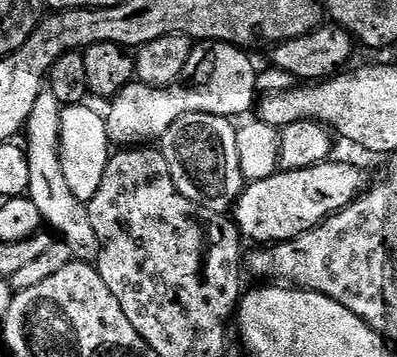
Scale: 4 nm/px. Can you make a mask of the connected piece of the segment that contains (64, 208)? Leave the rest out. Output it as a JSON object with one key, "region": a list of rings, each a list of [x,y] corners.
{"region":[[[43,91],[36,99],[36,107],[32,107],[32,115],[26,120],[24,130],[24,148],[28,155],[28,196],[36,203],[36,211],[40,211],[43,222],[64,243],[68,243],[68,251],[72,251],[74,260],[87,263],[97,262],[100,255],[100,239],[96,239],[96,231],[92,228],[90,211],[87,202],[76,199],[68,188],[68,179],[64,179],[62,166],[62,111],[63,106],[49,91]]]}

